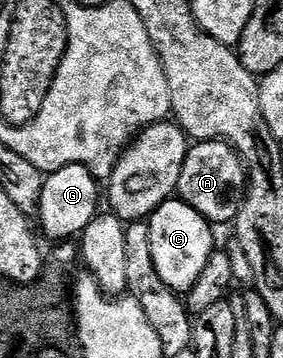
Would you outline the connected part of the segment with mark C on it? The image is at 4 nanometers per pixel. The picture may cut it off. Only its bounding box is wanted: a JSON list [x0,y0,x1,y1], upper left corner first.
[148,200,214,292]

